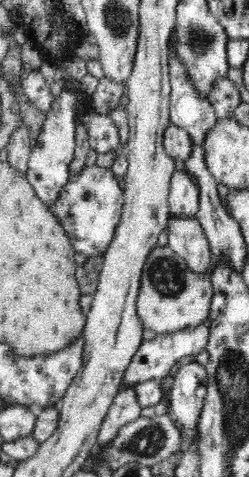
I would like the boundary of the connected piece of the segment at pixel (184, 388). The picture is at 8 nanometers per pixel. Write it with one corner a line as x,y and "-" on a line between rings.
194,360
178,369
169,391
169,413
182,426
189,441
195,441
196,436
199,435
197,423
201,417
201,409
204,407
207,381
206,368

